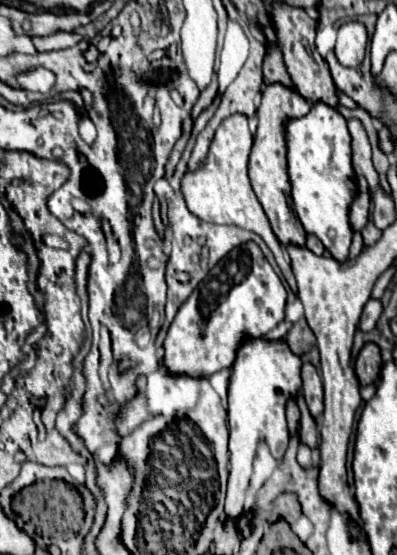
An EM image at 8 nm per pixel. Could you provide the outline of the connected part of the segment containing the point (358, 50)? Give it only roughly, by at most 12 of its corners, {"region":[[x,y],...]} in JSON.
{"region":[[362,22],[338,30],[336,58],[360,66],[366,56],[368,30]]}

